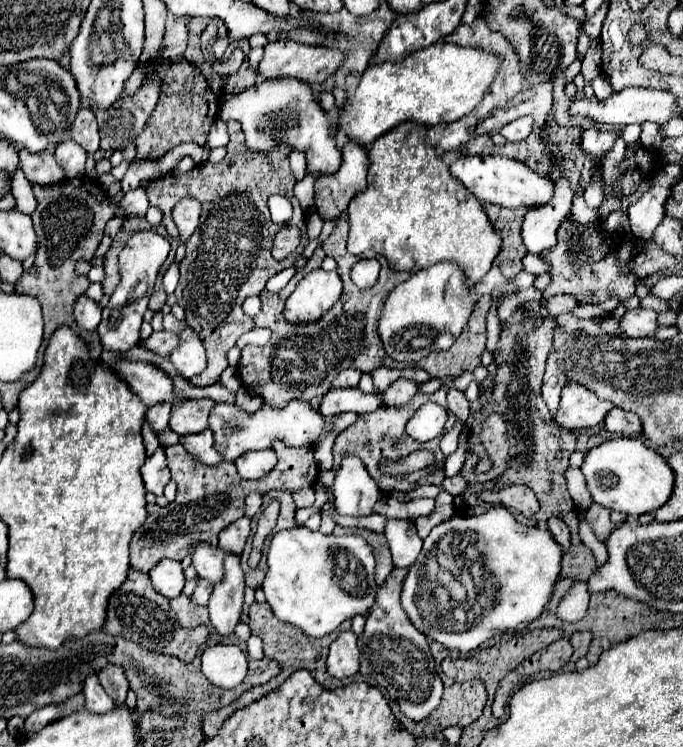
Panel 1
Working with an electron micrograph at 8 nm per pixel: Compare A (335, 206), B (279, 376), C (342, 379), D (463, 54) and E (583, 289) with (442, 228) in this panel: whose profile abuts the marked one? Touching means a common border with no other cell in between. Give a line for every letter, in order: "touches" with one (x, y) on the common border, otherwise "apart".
A: touches (366, 185)
B: touches (347, 238)
C: apart
D: touches (398, 124)
E: apart

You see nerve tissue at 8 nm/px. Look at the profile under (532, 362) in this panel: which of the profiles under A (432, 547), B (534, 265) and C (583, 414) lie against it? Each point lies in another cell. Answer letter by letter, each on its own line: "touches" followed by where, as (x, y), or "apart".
A: touches (522, 523)
B: apart
C: touches (563, 426)

